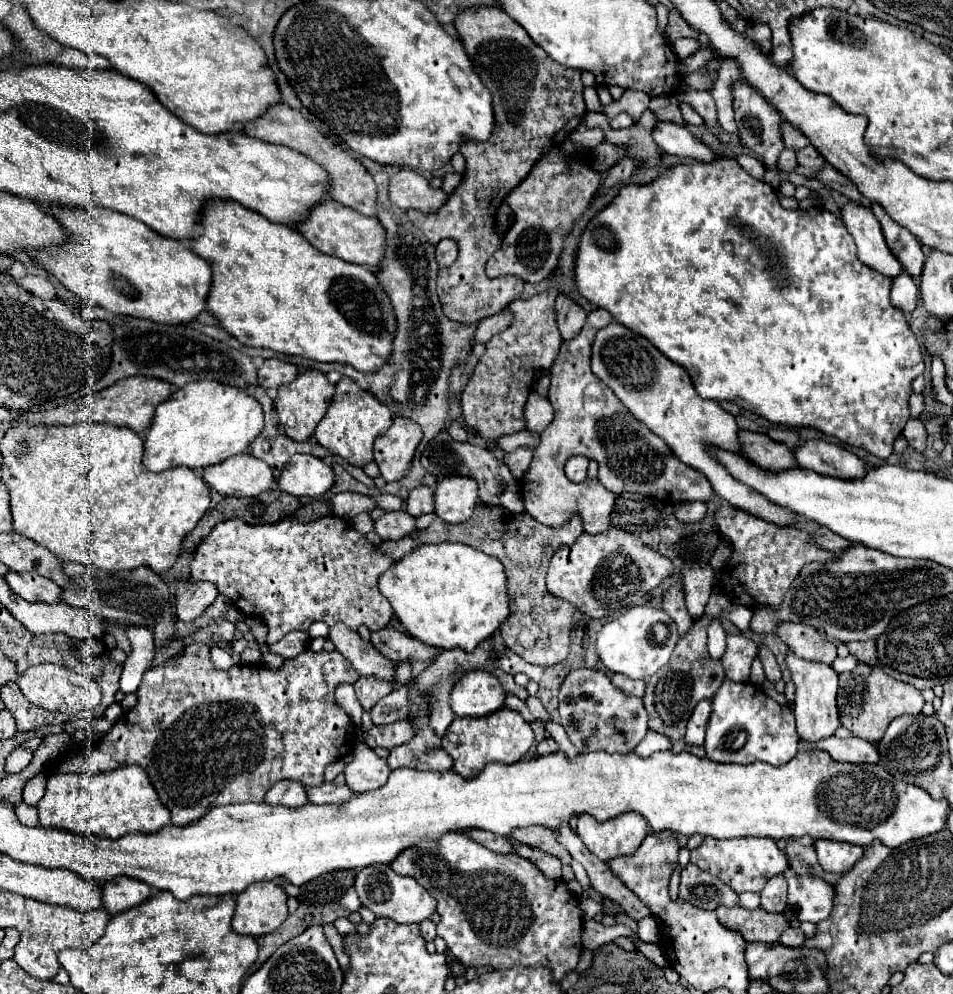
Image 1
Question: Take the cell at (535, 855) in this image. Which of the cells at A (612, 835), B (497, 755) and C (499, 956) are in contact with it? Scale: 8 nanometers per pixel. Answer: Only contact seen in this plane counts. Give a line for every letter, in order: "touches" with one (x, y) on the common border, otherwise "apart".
A: apart
B: apart
C: touches (537, 867)

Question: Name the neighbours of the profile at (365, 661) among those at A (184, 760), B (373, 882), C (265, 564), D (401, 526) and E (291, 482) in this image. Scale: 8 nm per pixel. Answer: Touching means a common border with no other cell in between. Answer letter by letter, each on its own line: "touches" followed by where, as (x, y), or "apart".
A: touches (348, 661)
B: apart
C: touches (344, 625)
D: apart
E: apart

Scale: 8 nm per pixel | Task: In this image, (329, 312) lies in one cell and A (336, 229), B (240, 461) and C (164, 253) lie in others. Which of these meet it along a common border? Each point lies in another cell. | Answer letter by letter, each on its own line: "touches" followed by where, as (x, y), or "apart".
A: touches (332, 255)
B: apart
C: touches (210, 267)

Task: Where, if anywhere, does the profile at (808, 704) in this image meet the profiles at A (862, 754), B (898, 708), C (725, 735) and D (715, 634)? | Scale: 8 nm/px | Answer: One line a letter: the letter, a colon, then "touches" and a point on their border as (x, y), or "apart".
A: touches (818, 740)
B: touches (836, 701)
C: touches (795, 727)
D: apart

